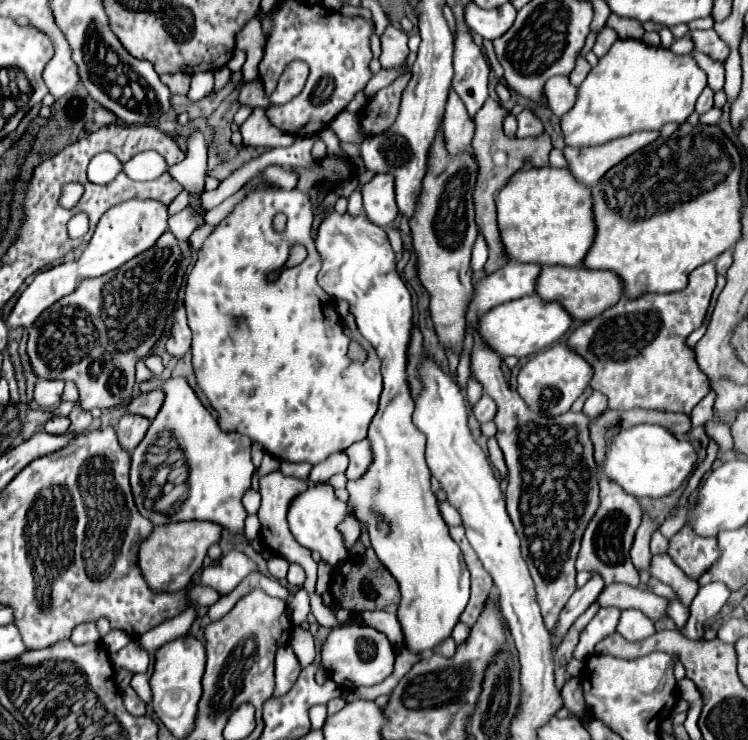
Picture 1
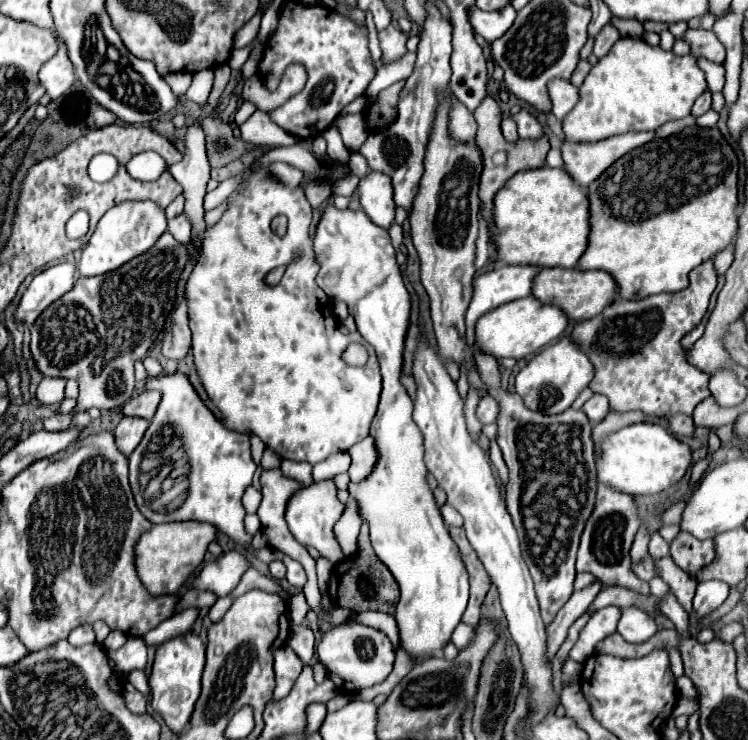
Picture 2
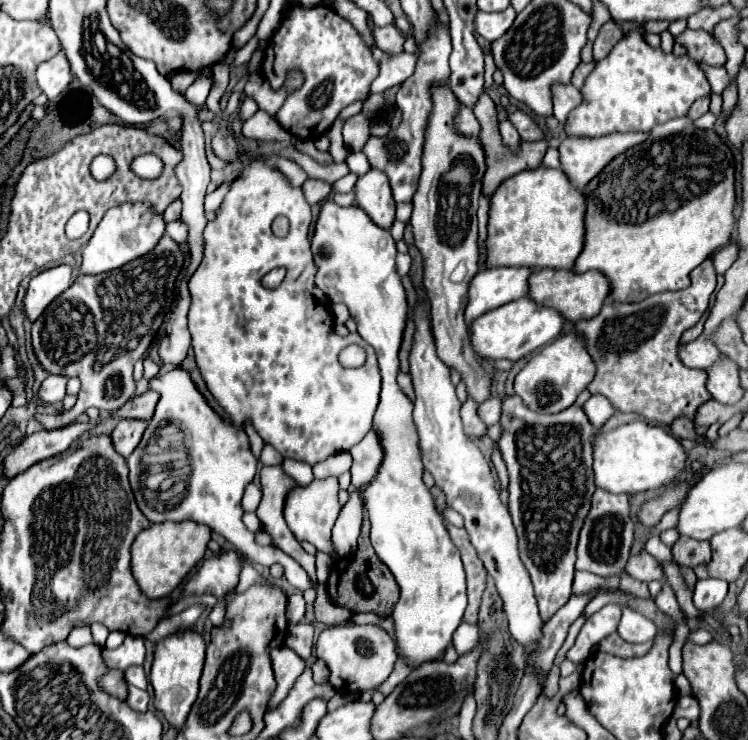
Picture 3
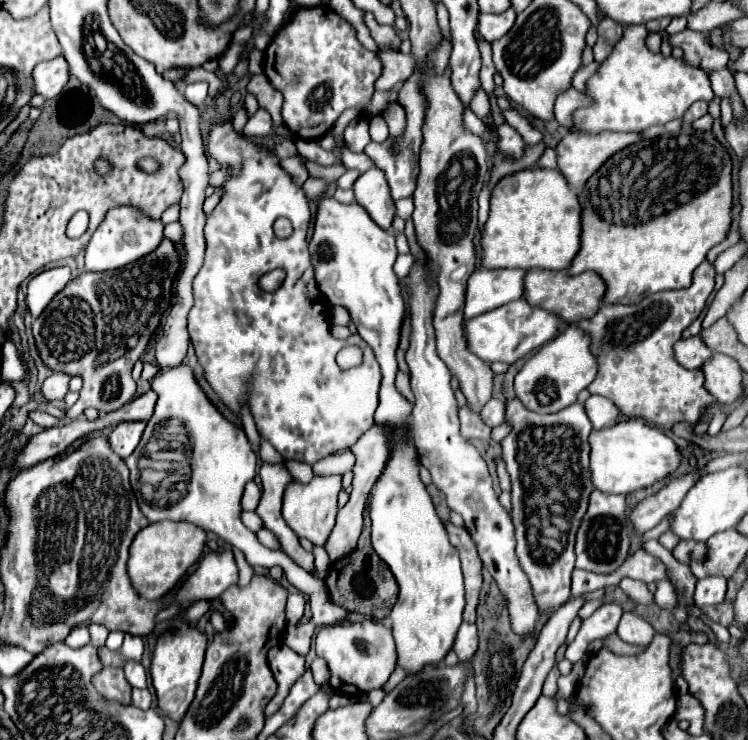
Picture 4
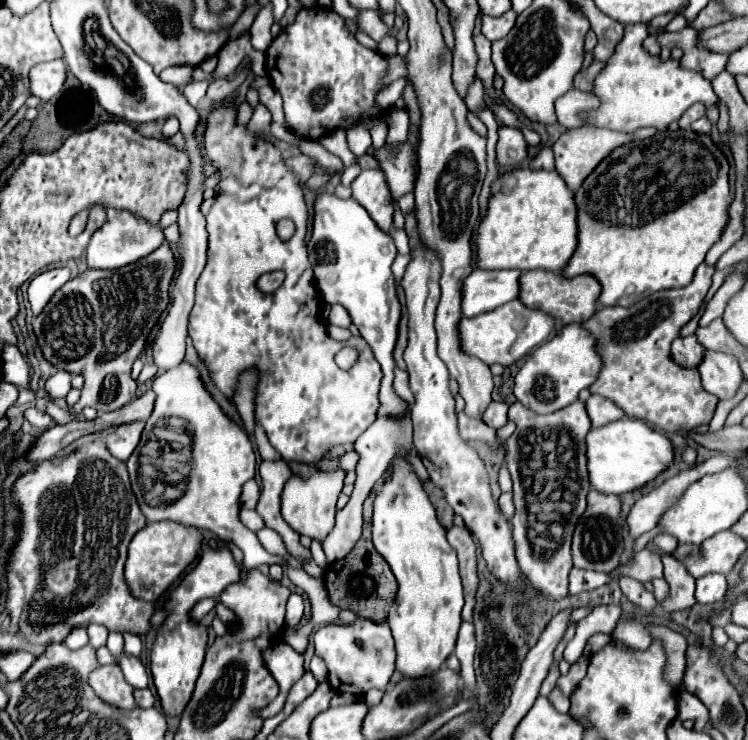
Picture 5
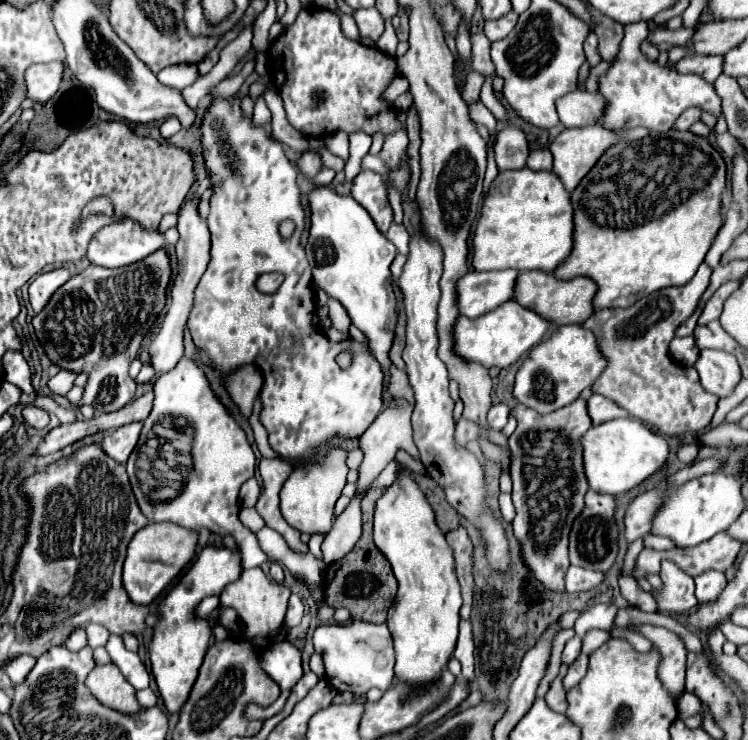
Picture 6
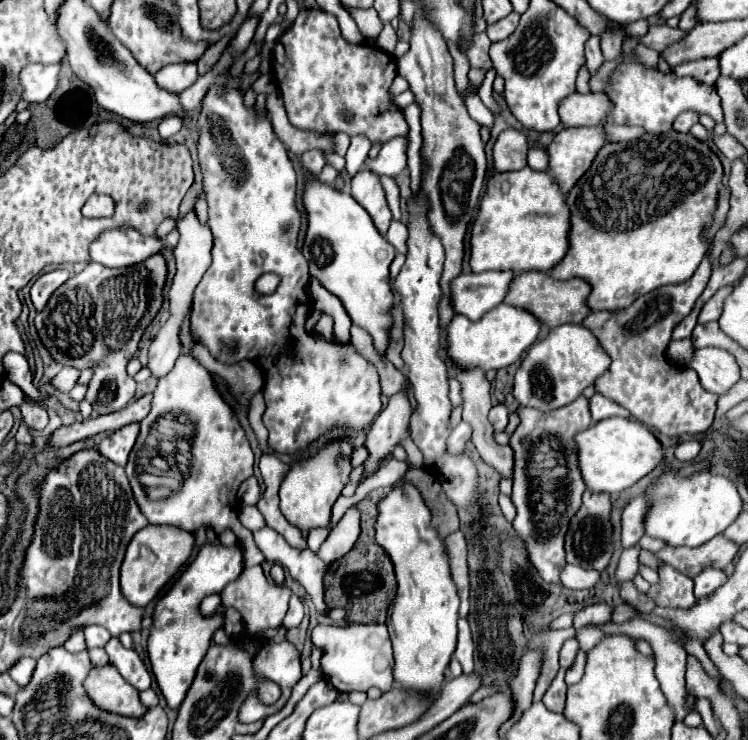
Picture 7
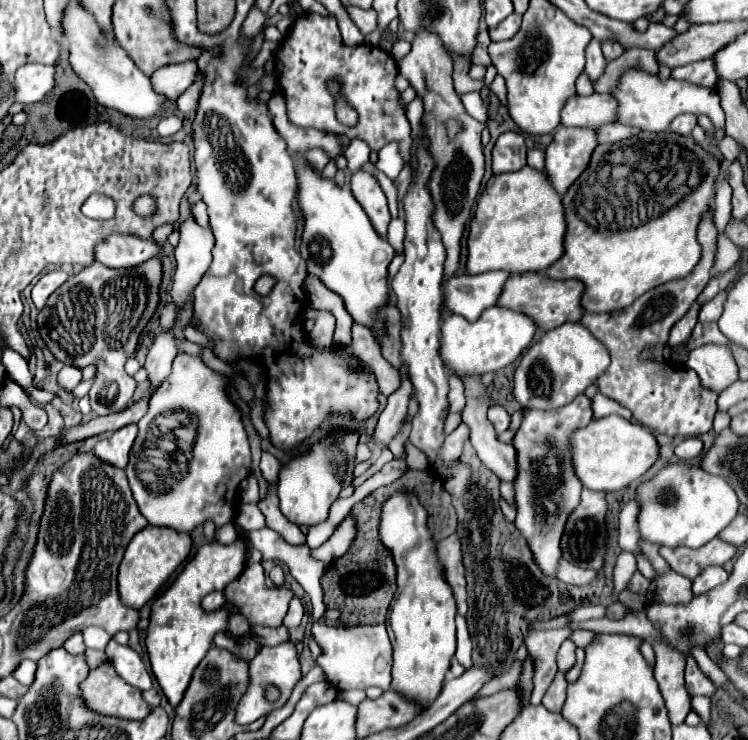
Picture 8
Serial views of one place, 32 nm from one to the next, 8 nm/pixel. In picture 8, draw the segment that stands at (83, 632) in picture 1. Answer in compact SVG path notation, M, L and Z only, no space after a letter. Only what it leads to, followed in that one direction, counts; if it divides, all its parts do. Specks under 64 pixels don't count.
M78 632L78 634L74 634L72 638L68 638L68 640L64 642L64 648L66 648L70 654L82 654L82 652L86 650L84 640L82 640L82 634Z

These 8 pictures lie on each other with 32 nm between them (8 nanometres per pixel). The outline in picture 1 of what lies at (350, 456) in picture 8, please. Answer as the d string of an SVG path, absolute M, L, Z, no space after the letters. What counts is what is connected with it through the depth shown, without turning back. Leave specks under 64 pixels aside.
M314 484L310 488L306 488L306 492L300 492L300 496L296 496L296 500L292 500L290 508L288 508L288 524L290 524L290 532L294 534L294 538L308 550L316 550L322 560L326 560L330 566L338 566L342 560L348 558L346 548L342 544L342 536L336 530L336 526L344 520L348 512L348 504L340 502L334 494L334 488L330 484Z

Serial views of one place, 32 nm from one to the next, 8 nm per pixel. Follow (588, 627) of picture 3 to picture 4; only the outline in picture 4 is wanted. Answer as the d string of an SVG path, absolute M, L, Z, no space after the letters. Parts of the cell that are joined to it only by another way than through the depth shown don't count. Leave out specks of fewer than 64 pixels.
M604 604L590 618L582 620L580 630L572 644L566 648L566 660L572 664L586 658L586 648L596 638L606 638L616 632L622 618L622 608L619 604Z

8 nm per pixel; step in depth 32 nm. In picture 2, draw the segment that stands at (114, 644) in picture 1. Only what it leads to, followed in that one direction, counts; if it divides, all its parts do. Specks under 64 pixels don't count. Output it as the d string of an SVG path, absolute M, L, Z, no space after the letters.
M114 630L108 634L106 642L104 642L104 648L108 651L117 650L126 642L126 634L120 632L120 630Z

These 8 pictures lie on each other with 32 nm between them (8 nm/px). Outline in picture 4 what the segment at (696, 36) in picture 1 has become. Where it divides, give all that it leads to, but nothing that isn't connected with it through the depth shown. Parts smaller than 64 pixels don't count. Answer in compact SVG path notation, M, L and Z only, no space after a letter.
M686 28L684 32L670 34L668 41L671 47L680 47L684 50L686 64L692 64L694 68L702 68L706 74L716 72L718 68L726 68L730 56L718 48L712 48L702 32Z

